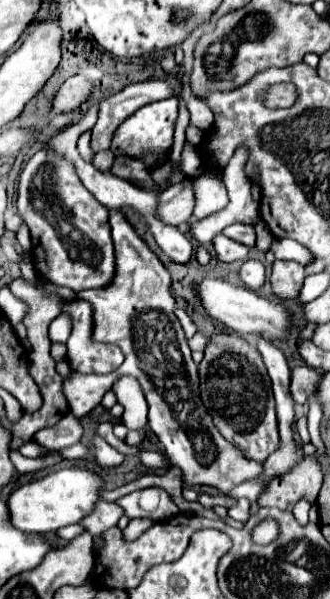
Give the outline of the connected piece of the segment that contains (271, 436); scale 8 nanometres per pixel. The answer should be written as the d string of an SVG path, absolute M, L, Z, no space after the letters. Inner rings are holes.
M221 331L209 337L203 361L199 363L199 395L213 417L217 431L229 443L239 447L243 455L255 461L265 461L279 449L281 439L267 369L259 351L239 333Z

